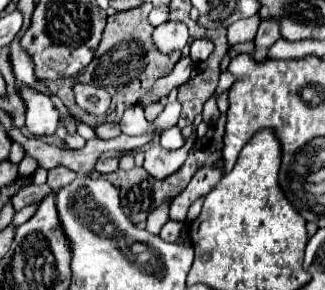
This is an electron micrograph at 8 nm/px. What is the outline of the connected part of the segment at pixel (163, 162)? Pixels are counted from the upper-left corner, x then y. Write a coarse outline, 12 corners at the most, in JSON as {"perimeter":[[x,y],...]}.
{"perimeter":[[189,143],[167,151],[145,151],[143,167],[151,177],[165,179],[183,165]]}

